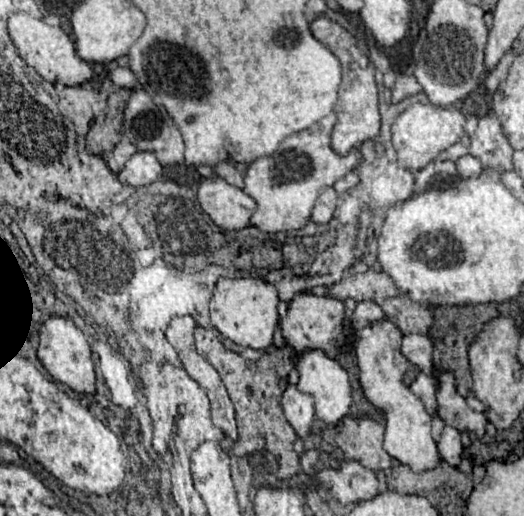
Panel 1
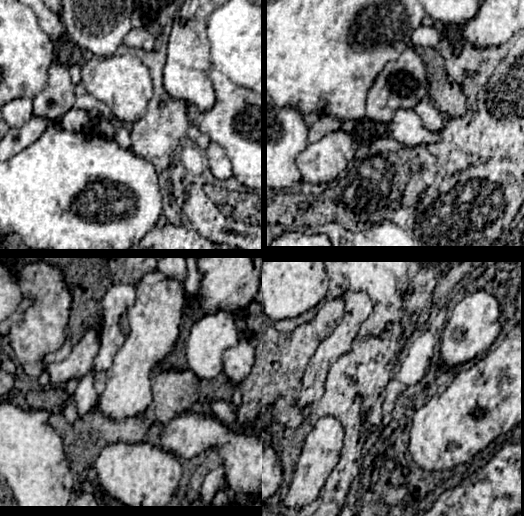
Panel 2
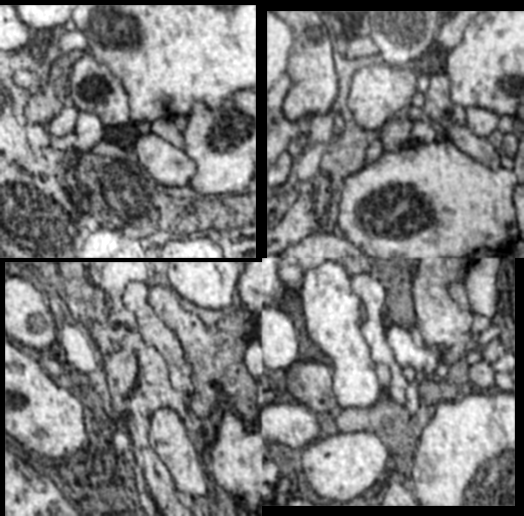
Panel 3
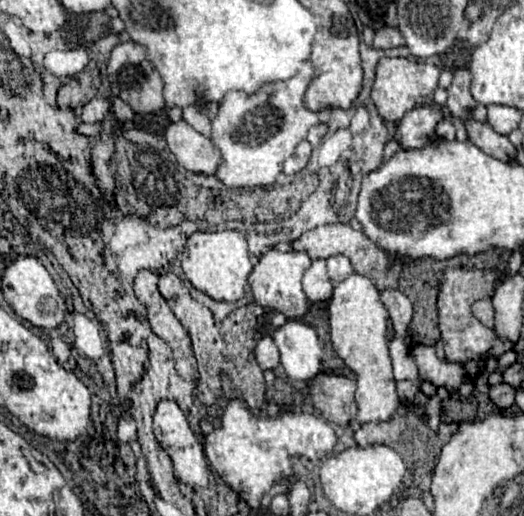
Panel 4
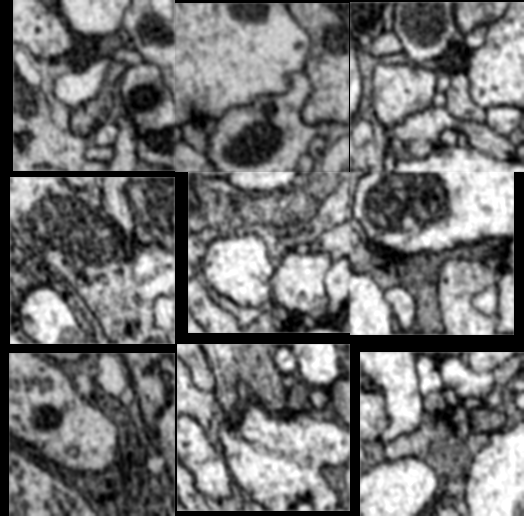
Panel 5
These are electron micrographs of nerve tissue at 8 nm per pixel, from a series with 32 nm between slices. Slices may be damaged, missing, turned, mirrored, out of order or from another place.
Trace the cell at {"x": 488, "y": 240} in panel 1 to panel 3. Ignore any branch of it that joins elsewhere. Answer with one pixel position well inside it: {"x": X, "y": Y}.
{"x": 430, "y": 203}

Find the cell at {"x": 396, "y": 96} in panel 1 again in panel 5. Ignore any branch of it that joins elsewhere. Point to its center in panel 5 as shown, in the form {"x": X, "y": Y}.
{"x": 386, "y": 44}

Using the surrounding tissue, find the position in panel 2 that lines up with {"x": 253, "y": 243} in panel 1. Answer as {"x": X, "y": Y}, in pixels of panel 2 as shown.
{"x": 294, "y": 197}

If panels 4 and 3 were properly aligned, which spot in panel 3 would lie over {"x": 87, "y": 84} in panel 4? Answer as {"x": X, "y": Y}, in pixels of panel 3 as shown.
{"x": 53, "y": 100}

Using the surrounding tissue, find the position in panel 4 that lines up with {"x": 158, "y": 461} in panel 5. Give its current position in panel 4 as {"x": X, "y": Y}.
{"x": 129, "y": 431}

